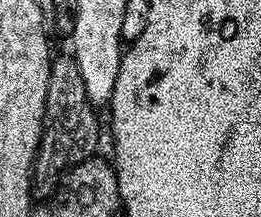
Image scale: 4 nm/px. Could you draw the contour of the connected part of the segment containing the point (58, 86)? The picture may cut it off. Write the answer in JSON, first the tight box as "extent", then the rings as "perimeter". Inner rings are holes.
{"extent":[32,53,99,197],"perimeter":[[[66,53],[53,60],[50,64],[50,76],[48,77],[48,97],[44,109],[44,121],[42,122],[42,140],[38,146],[38,158],[34,160],[34,173],[32,187],[42,197],[54,194],[55,186],[63,174],[78,163],[95,154],[98,147],[98,115],[99,112],[88,101],[88,93],[84,93],[84,77],[80,77],[80,69],[76,65],[73,54]]]}

